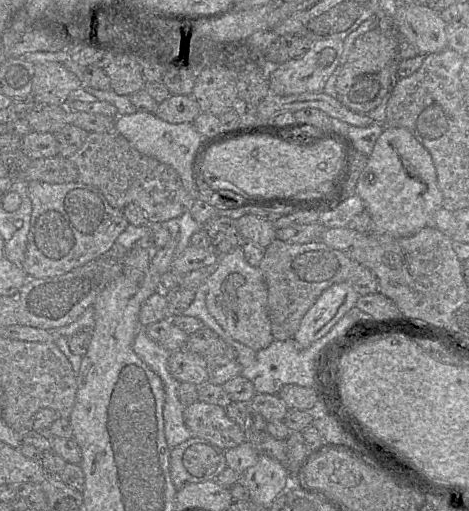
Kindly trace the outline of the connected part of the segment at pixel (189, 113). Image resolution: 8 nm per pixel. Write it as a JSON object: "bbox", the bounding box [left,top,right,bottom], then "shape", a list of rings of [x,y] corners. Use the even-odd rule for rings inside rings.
{"bbox":[155,95,201,124],"shape":[[[170,95],[158,104],[155,115],[171,124],[193,123],[201,113],[200,107],[191,95]]]}

